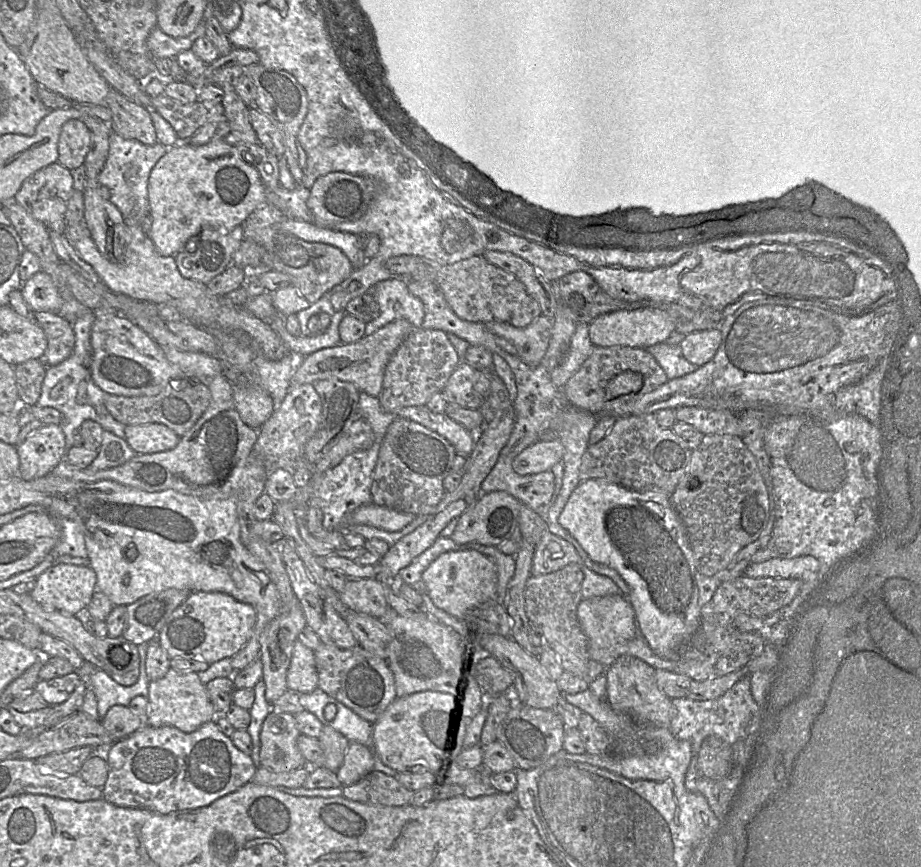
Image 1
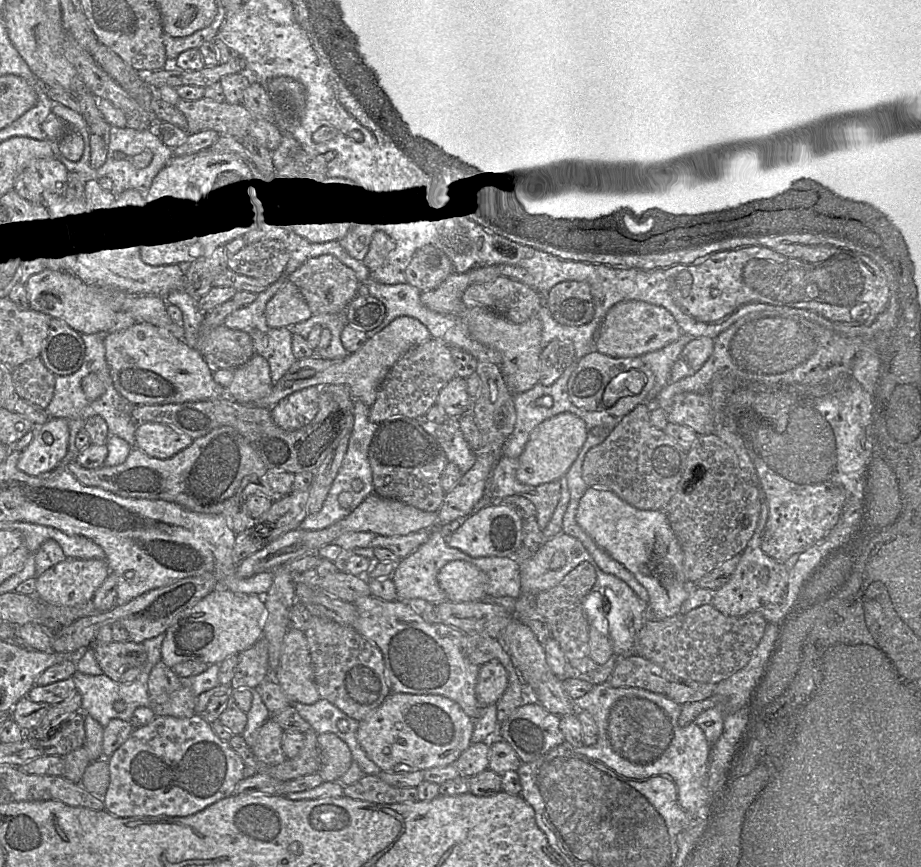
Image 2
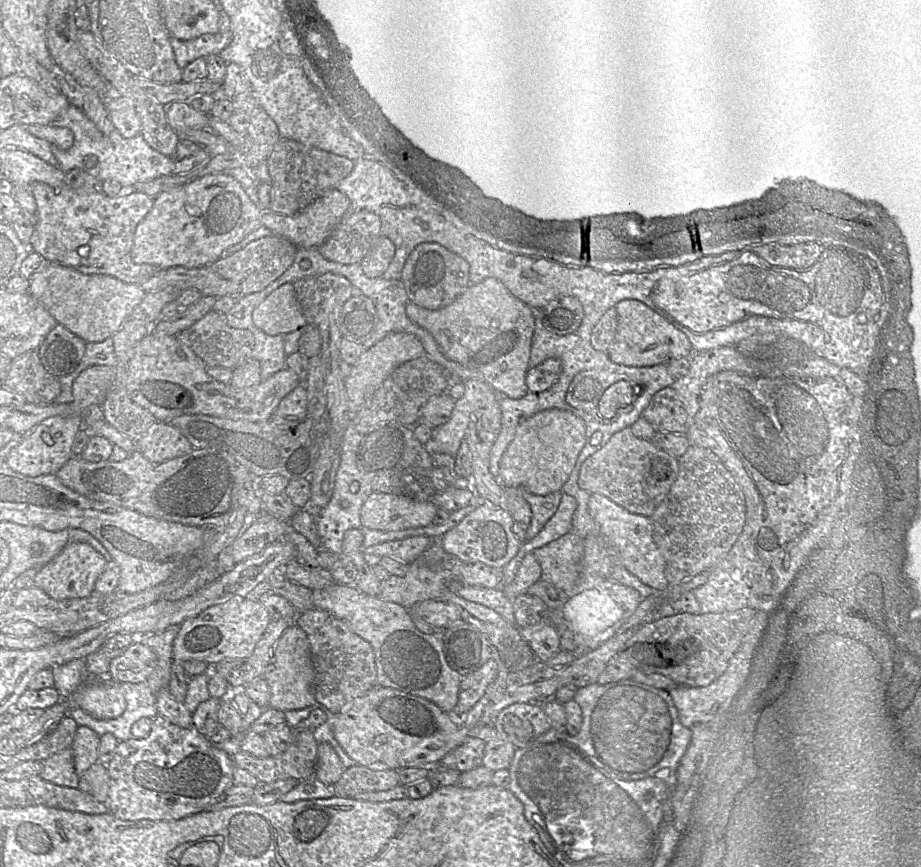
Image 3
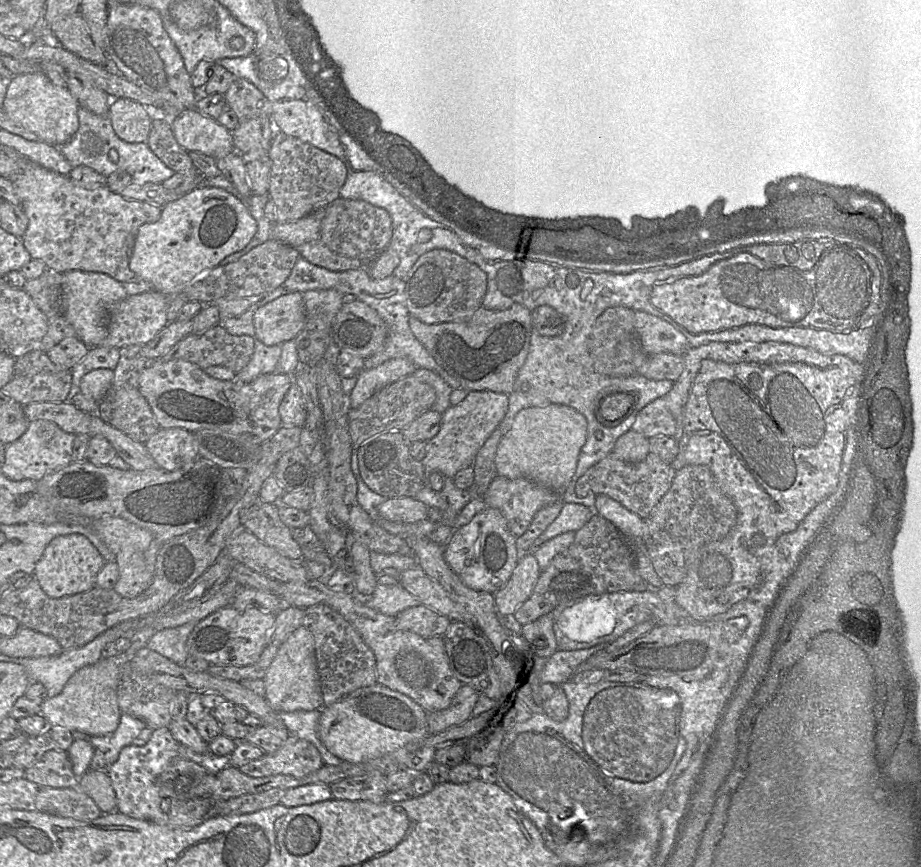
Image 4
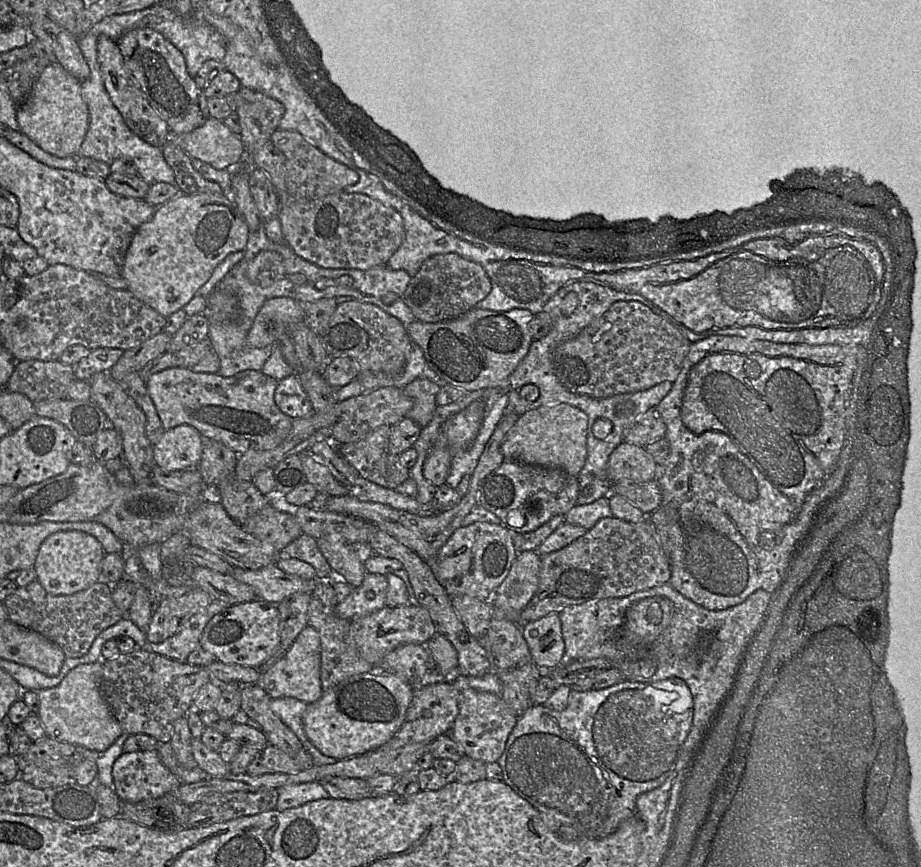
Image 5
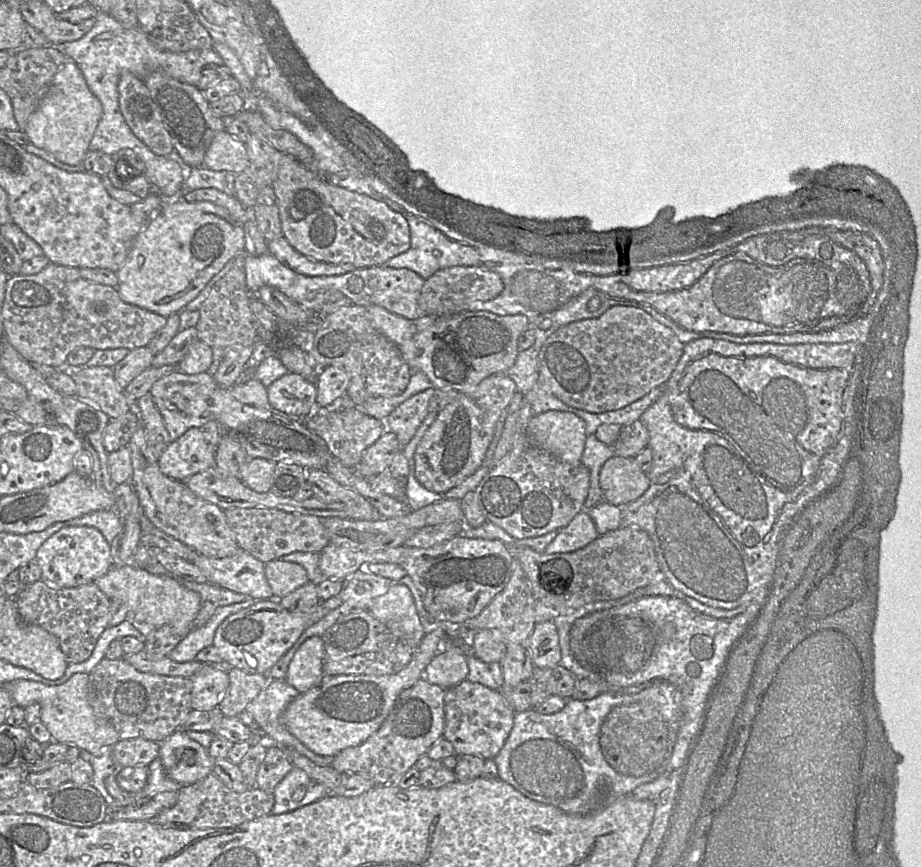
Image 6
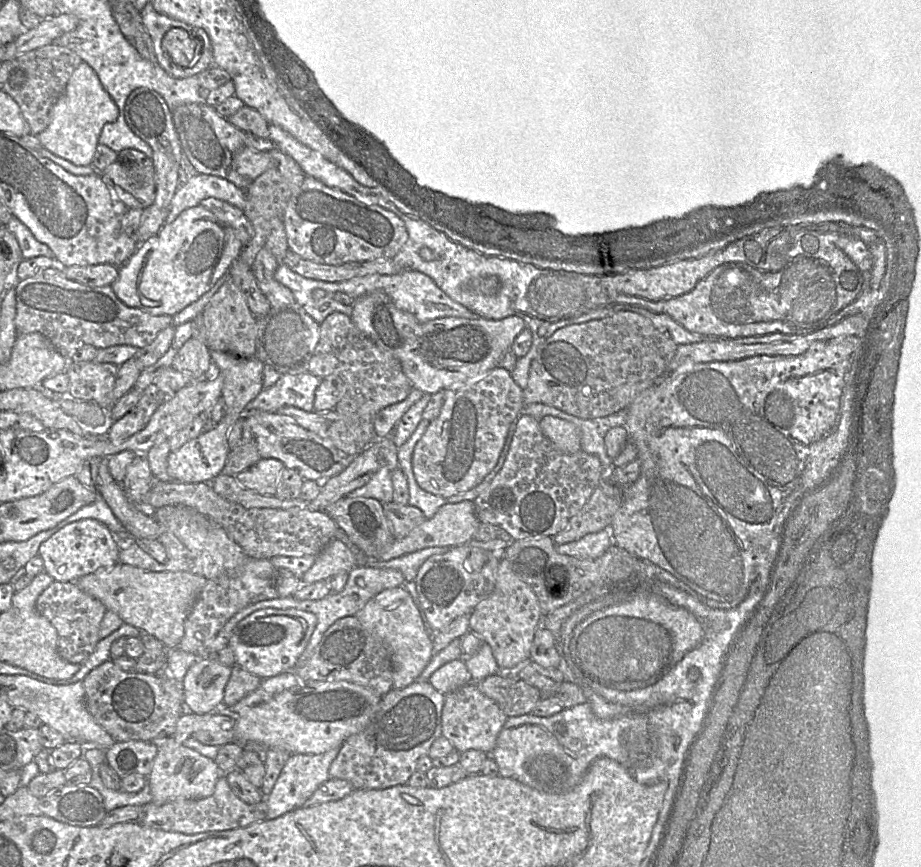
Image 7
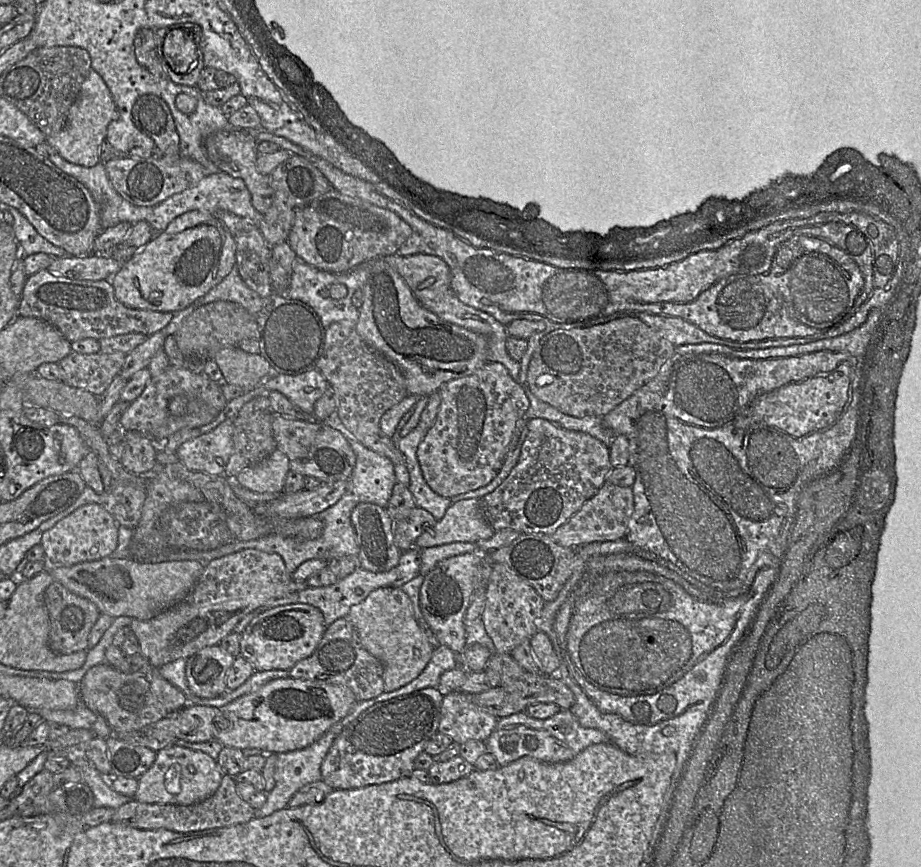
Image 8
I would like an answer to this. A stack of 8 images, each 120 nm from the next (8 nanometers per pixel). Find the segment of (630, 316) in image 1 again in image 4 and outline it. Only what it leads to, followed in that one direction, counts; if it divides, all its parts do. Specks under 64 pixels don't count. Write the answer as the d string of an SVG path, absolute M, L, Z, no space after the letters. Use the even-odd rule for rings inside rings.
M635 311L635 320L645 352L685 355L691 348L686 336L669 322L644 311Z

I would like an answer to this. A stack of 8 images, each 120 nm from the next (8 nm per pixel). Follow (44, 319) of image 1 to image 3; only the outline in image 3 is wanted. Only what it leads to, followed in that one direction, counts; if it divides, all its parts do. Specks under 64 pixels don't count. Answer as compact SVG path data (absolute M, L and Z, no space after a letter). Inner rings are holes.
M57 323L38 348L38 355L47 372L59 378L76 369L85 345L84 340Z

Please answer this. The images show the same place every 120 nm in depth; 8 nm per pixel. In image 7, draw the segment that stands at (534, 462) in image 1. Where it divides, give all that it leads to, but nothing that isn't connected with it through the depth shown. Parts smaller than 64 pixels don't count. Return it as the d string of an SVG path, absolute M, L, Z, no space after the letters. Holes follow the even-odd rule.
M554 416L539 421L543 434L562 452L573 454L581 450L580 429L573 423Z

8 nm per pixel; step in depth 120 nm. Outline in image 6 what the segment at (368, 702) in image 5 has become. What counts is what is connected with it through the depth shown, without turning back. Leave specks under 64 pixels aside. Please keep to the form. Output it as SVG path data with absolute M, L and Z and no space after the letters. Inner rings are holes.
M443 628L424 635L409 663L395 674L325 676L318 685L299 693L289 703L282 715L285 728L307 748L325 758L333 758L342 750L361 744L378 730L399 694L423 676L445 637Z

